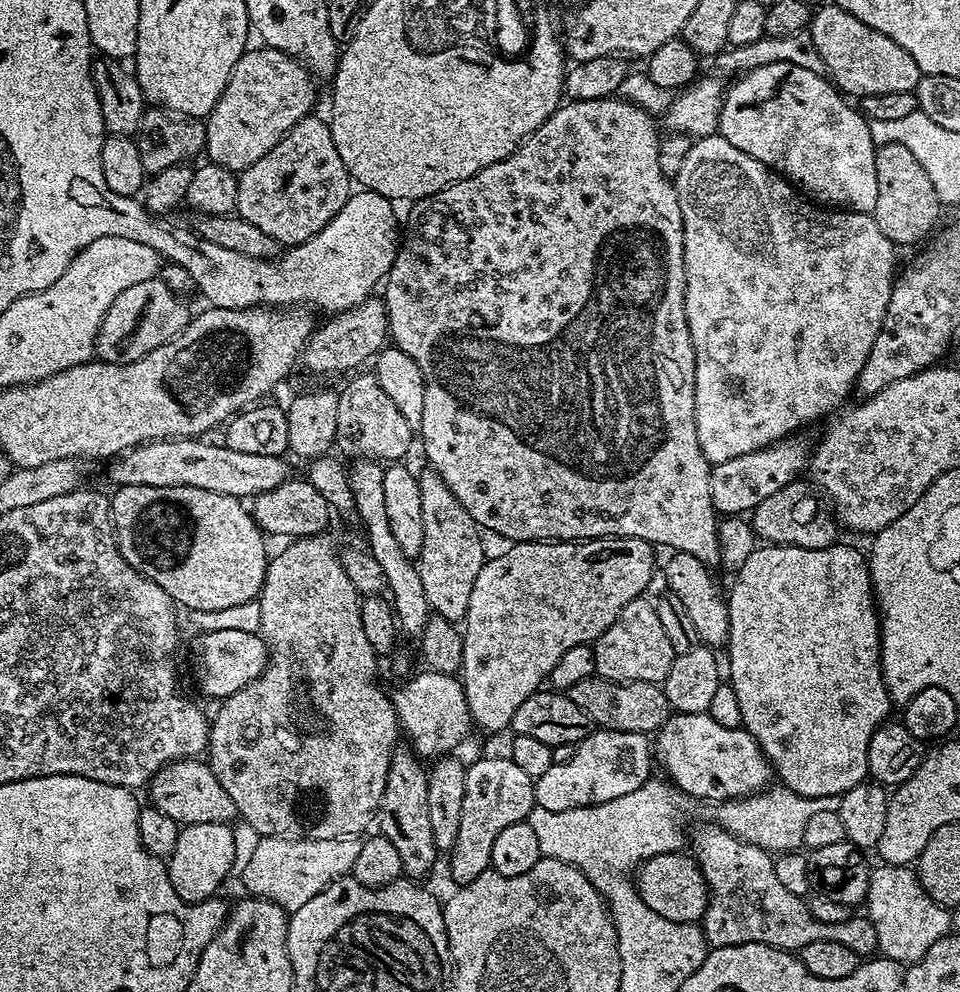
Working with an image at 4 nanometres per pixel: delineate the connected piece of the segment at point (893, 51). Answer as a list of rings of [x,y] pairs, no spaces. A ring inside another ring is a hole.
[[[828,2],[812,13],[810,31],[814,47],[822,54],[823,71],[841,93],[863,98],[870,94],[895,94],[901,90],[915,92],[921,78],[918,62],[886,34],[878,34],[866,22],[854,18],[834,2]]]

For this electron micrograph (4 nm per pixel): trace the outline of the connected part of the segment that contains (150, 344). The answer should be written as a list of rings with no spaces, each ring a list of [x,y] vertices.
[[[159,278],[138,282],[134,286],[126,286],[126,290],[122,290],[122,294],[118,294],[118,298],[114,298],[114,302],[110,302],[110,310],[106,310],[106,314],[102,318],[96,335],[95,355],[106,361],[107,364],[125,364],[150,354],[150,350],[158,350],[158,346],[170,342],[187,326],[190,311],[188,312],[184,301],[186,300],[183,295],[176,293]]]

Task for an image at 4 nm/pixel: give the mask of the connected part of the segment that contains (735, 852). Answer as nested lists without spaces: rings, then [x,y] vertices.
[[[700,828],[691,833],[691,855],[702,870],[708,883],[708,905],[704,911],[702,929],[704,939],[712,948],[722,946],[738,946],[739,944],[765,944],[771,948],[783,948],[785,952],[799,953],[800,949],[810,946],[810,942],[839,942],[848,946],[854,954],[868,958],[877,951],[874,926],[868,921],[867,915],[853,914],[846,922],[818,922],[814,914],[810,914],[805,897],[790,894],[782,882],[778,882],[778,874],[774,874],[774,860],[767,852],[745,840],[739,840],[733,832],[726,828]]]

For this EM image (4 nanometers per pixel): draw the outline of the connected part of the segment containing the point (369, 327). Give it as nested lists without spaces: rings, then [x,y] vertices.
[[[369,298],[346,312],[329,315],[324,325],[317,327],[304,344],[302,364],[312,372],[348,372],[373,359],[389,343],[388,311],[383,299]]]

